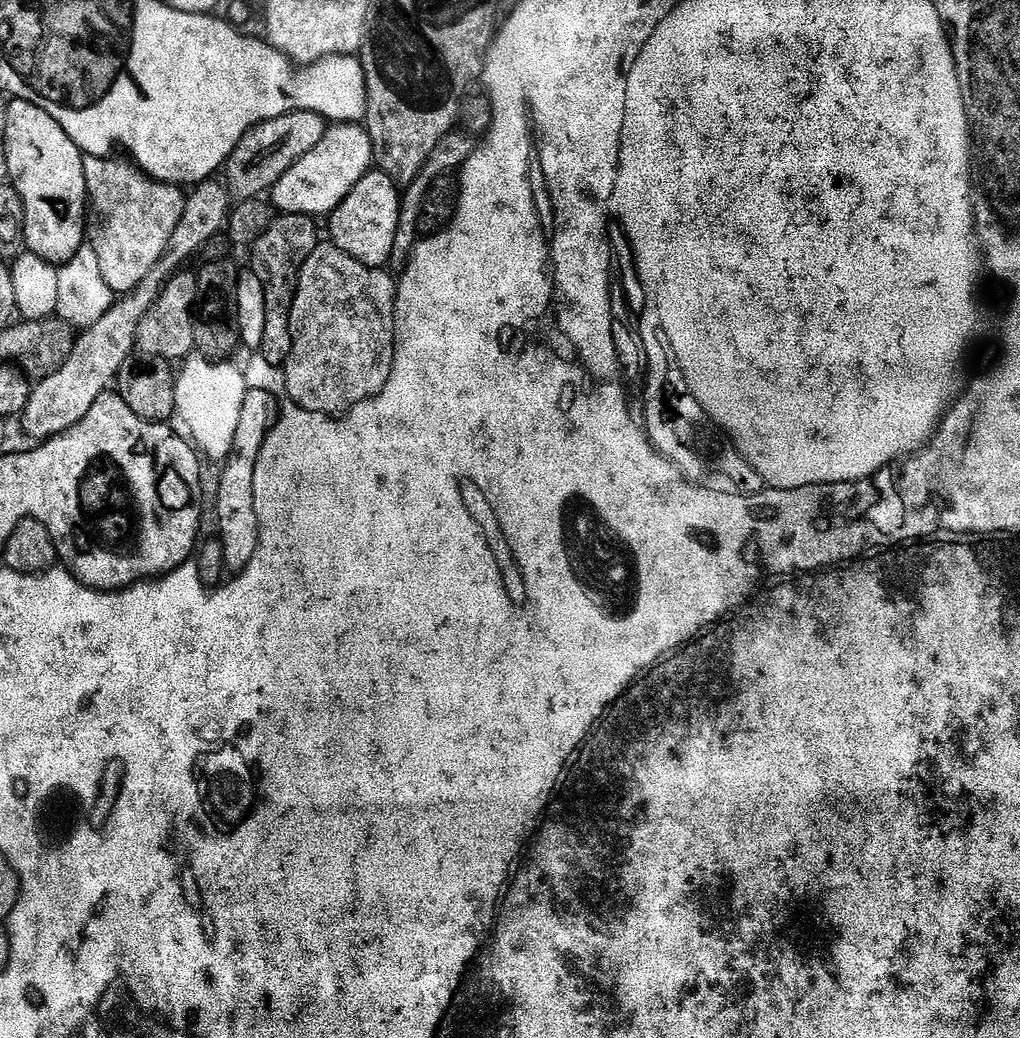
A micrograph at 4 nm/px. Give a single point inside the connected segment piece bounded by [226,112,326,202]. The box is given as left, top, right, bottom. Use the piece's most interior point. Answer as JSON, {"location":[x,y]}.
{"location":[265,153]}

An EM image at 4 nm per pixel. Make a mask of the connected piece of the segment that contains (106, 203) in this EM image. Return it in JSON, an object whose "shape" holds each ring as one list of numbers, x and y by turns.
{"shape":[[85,155,84,173,90,209,90,219,86,224,86,240,98,256,99,269,102,270,106,285,113,294,123,294,134,291,138,282,142,282,142,278,146,278,146,274,150,274,150,270,154,270,156,263,164,257,178,222,182,222,186,192,183,187,175,184,161,184,150,179,131,163,122,164,115,160]]}

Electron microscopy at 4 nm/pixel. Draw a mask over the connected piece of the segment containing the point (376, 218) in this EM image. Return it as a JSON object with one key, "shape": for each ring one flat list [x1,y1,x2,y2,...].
{"shape":[[370,170,331,212,327,221,328,232,332,235,329,236,331,243,366,266,384,268,387,260,394,256,394,238,398,230,401,199,401,189,385,172]]}

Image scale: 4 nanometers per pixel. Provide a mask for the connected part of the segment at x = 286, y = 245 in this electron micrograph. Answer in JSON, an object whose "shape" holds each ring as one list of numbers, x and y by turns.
{"shape":[[277,215,258,237,255,247,250,252,252,253,250,271,258,278,258,282,262,282,266,298,266,330,262,337,262,346,258,349,258,356,272,364,283,366,290,358,292,339,288,309,292,307,296,279,300,276,306,258,310,258,318,243,316,224,317,221,311,216]]}

